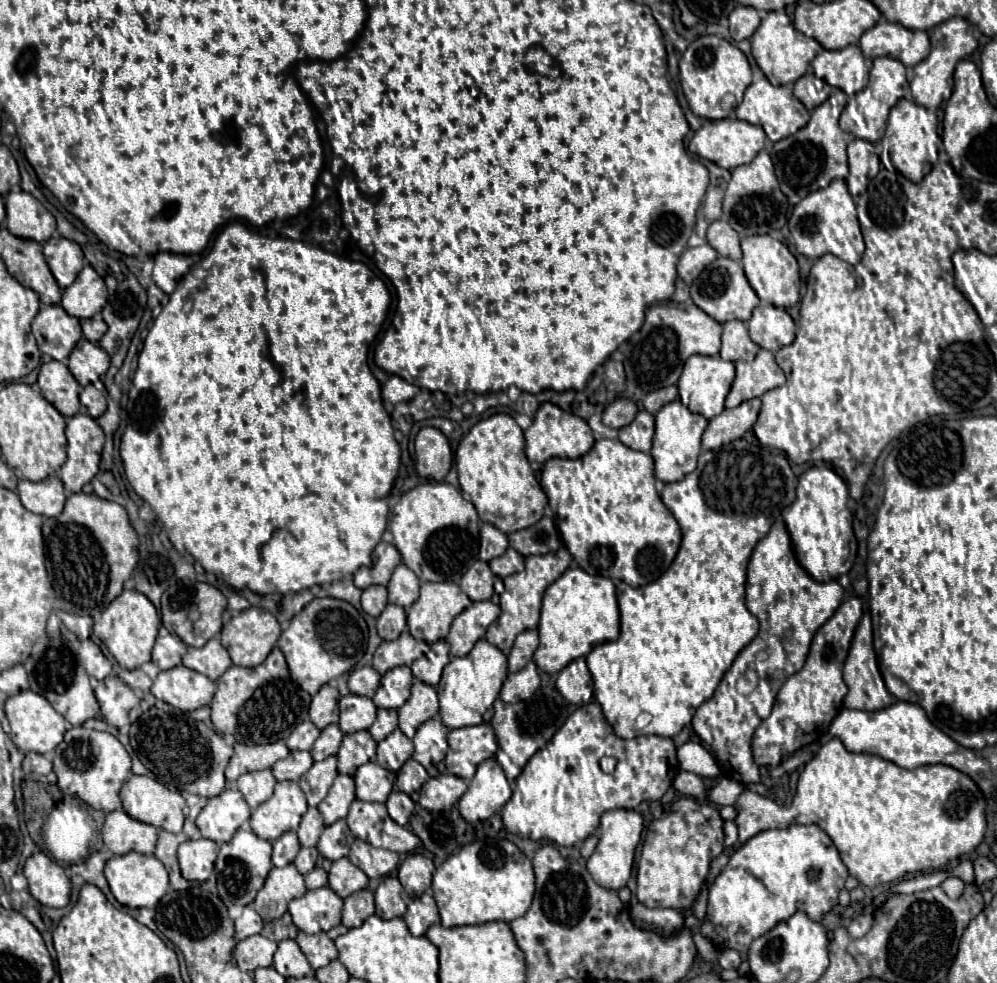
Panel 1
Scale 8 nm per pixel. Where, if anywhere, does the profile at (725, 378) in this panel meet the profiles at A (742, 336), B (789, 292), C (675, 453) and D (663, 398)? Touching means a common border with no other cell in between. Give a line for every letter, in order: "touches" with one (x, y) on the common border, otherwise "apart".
A: touches (725, 359)
B: apart
C: touches (693, 411)
D: touches (678, 391)

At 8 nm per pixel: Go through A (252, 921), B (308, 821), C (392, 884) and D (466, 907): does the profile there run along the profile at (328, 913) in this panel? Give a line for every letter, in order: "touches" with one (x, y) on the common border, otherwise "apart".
A: apart
B: apart
C: apart
D: apart

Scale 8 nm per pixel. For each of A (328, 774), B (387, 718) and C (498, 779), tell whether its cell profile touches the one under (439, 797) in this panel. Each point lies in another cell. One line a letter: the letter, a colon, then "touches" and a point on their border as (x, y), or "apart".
A: apart
B: apart
C: touches (462, 794)

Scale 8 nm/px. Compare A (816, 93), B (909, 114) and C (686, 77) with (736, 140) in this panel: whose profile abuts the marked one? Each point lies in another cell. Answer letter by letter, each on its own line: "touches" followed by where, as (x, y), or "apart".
A: apart
B: apart
C: touches (719, 118)

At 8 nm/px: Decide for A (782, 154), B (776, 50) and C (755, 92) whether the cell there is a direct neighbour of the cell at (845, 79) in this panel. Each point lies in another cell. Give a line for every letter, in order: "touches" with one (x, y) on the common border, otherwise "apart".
A: touches (842, 91)
B: touches (814, 58)
C: apart

